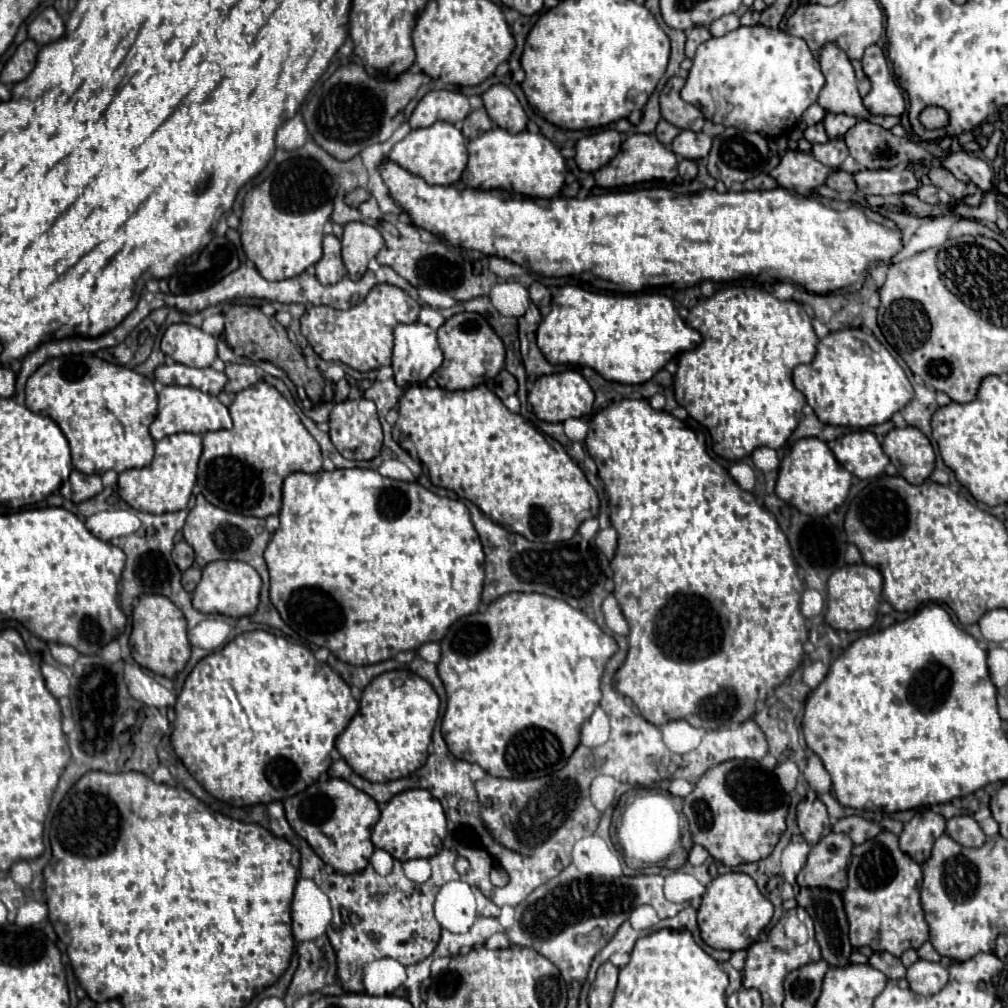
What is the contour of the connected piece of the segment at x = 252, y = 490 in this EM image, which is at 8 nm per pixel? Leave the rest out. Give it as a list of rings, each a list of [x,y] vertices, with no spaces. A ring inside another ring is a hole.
[[[258,382],[254,386],[244,388],[242,392],[236,394],[234,402],[228,408],[234,426],[230,430],[206,432],[202,436],[204,450],[198,466],[198,486],[210,504],[216,504],[218,508],[224,508],[228,512],[240,512],[244,516],[258,516],[258,518],[278,514],[284,478],[292,472],[308,472],[308,474],[318,472],[322,468],[320,446],[304,428],[300,416],[294,412],[288,400],[268,382]]]

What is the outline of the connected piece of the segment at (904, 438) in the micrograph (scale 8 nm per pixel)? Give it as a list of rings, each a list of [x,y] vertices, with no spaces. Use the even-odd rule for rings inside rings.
[[[892,428],[886,434],[882,448],[898,474],[910,484],[922,484],[934,470],[936,456],[932,444],[918,428]]]

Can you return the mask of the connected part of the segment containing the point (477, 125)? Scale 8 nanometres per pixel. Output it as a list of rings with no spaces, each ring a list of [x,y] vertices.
[[[478,108],[478,110],[474,110],[474,112],[470,112],[470,114],[466,116],[466,120],[464,120],[464,124],[462,124],[462,132],[464,132],[464,136],[468,136],[468,140],[474,140],[476,136],[484,134],[484,132],[490,130],[492,126],[494,126],[494,124],[492,124],[488,112],[486,112],[484,108]]]

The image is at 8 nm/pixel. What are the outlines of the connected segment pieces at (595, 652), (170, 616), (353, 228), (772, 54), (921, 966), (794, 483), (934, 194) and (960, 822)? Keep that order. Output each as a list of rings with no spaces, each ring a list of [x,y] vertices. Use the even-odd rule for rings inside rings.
[[[510,592],[510,594],[496,598],[488,606],[488,610],[464,616],[458,622],[454,622],[450,626],[450,630],[446,632],[446,636],[442,638],[440,648],[442,648],[442,658],[438,662],[438,674],[444,682],[446,696],[448,696],[448,706],[446,706],[444,718],[442,718],[442,736],[444,736],[448,750],[460,760],[480,764],[488,774],[498,776],[498,778],[540,778],[540,776],[558,772],[568,762],[572,752],[576,750],[576,746],[580,742],[582,722],[588,720],[592,716],[594,708],[600,704],[600,696],[602,696],[600,694],[600,678],[602,678],[606,662],[616,652],[618,644],[614,642],[612,636],[604,634],[594,620],[590,620],[586,614],[572,608],[564,600],[556,600],[556,598],[550,598],[544,594],[534,594],[534,592],[532,594]]]
[[[142,594],[132,608],[132,634],[130,650],[134,660],[152,670],[154,674],[172,678],[178,674],[190,658],[190,642],[186,638],[186,618],[182,610],[160,594]]]
[[[350,222],[344,226],[342,236],[342,260],[352,280],[358,280],[368,262],[382,250],[384,238],[378,228],[364,222]]]
[[[740,26],[720,38],[700,44],[682,88],[682,100],[696,106],[706,120],[758,132],[764,138],[794,128],[816,100],[826,80],[806,40],[780,28]]]
[[[918,960],[908,968],[906,980],[916,994],[936,994],[948,982],[948,970],[940,962]]]
[[[802,438],[794,442],[794,446],[782,458],[776,480],[776,494],[804,514],[824,516],[846,500],[850,482],[852,482],[852,474],[838,464],[826,442],[818,438]]]
[[[920,186],[920,188],[916,190],[916,196],[918,196],[920,200],[924,200],[924,202],[934,204],[934,202],[938,202],[938,188],[936,188],[936,186]]]
[[[962,814],[962,816],[954,816],[948,820],[948,834],[958,842],[958,844],[964,844],[968,848],[980,848],[984,842],[986,842],[986,834],[982,832],[982,828],[978,826],[978,822],[968,816],[968,814]]]

